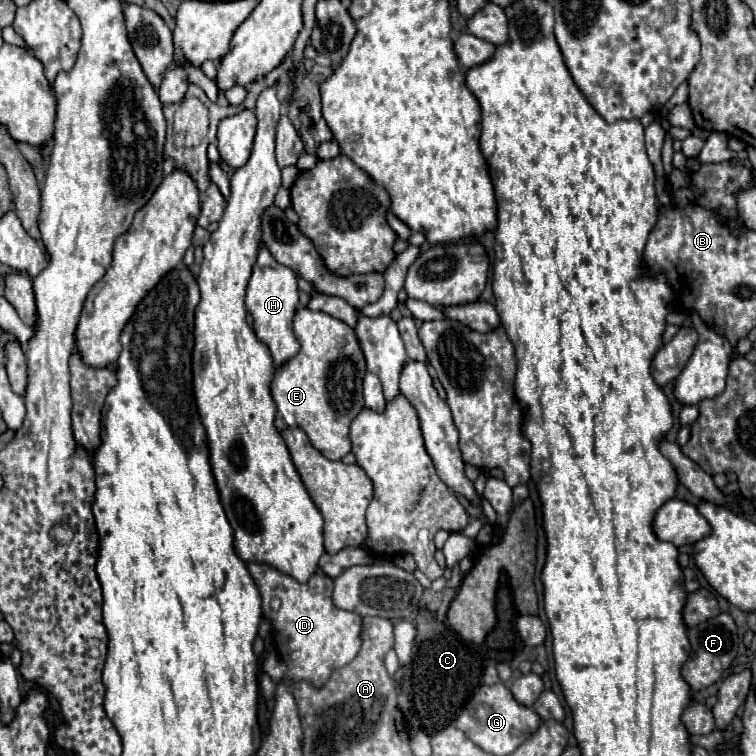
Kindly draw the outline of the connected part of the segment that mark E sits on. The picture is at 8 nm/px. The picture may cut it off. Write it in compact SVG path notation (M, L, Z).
M308 307L298 309L294 317L294 335L300 343L298 355L294 355L286 365L274 371L272 379L272 397L276 403L277 414L275 425L278 430L287 427L300 427L308 435L310 443L328 459L332 461L342 461L346 453L350 453L352 443L350 443L350 423L352 419L360 413L364 407L362 399L362 377L366 373L366 361L360 351L358 339L344 321L322 313L322 311L310 311Z

